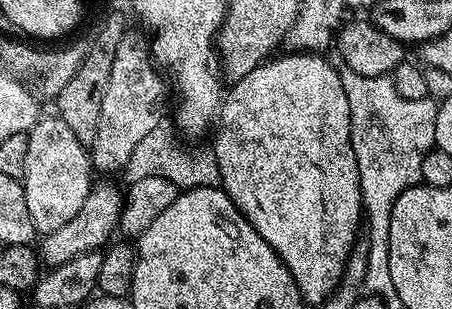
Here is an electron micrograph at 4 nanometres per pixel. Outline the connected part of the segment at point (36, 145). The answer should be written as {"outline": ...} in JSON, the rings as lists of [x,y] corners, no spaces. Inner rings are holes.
{"outline":[[[58,118],[40,119],[27,133],[29,154],[25,157],[25,174],[21,181],[29,218],[33,218],[36,233],[46,234],[61,230],[81,206],[93,187],[93,169],[88,149],[73,135],[73,130]]]}

